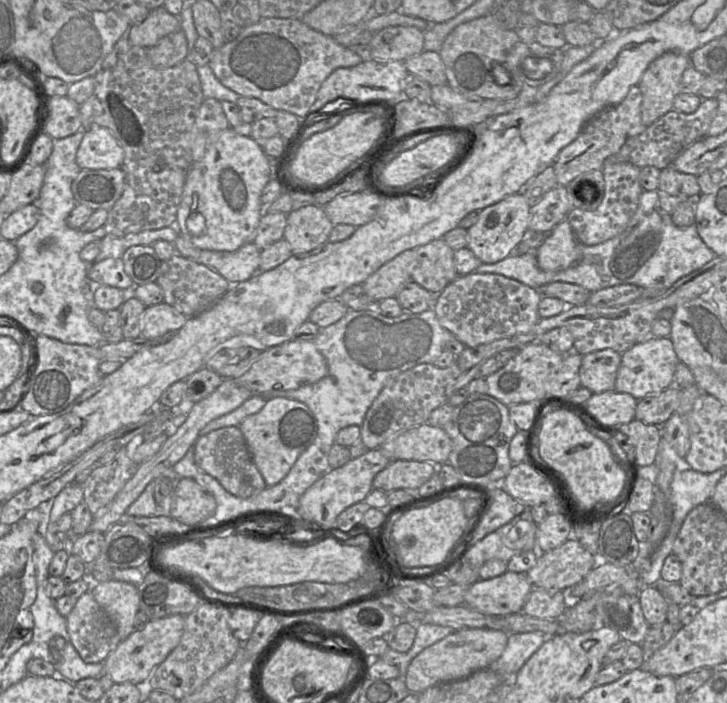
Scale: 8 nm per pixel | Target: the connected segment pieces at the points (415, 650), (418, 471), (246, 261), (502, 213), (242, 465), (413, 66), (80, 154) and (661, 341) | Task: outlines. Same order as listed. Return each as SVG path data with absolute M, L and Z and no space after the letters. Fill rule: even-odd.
M418 622L416 625L416 637L412 647L405 653L399 664L399 679L405 681L407 669L411 661L425 648L442 640L452 633L454 629L426 622Z
M392 460L373 480L373 488L386 493L394 490L416 492L432 475L438 465L414 460Z
M182 235L173 245L176 253L212 268L230 284L246 281L259 271L260 250L252 241L231 252L197 248Z
M522 192L509 195L480 211L478 221L468 229L468 248L482 262L496 263L510 256L529 232L531 205Z
M239 426L219 428L199 436L193 450L196 465L215 478L232 495L249 499L267 487L263 476L252 460Z
M422 51L404 61L409 74L424 80L431 86L446 85L445 66L439 52Z
M92 127L84 132L76 153L76 162L81 169L121 168L124 154L109 129Z
M649 337L622 353L615 391L631 394L637 400L648 395L661 393L674 385L674 374L679 362L670 337Z

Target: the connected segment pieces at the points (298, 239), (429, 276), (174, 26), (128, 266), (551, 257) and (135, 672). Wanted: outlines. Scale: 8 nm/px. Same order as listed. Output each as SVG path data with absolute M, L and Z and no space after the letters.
M312 204L299 208L298 210L291 210L287 214L283 238L289 243L292 254L308 253L328 242L333 226L334 225L326 215L324 208Z
M443 239L415 248L416 265L412 281L438 295L458 277L454 265L454 250Z
M160 6L150 10L141 23L131 25L126 36L133 45L149 48L179 29L179 16L169 13L163 6Z
M136 245L129 247L122 256L125 272L134 285L156 282L162 262L152 245Z
M567 219L557 224L535 250L537 264L543 271L569 268L581 257L581 244Z
M171 615L150 620L142 630L134 630L127 638L121 640L116 649L105 659L104 674L108 675L115 684L144 683L179 644L184 631L184 621L185 615Z

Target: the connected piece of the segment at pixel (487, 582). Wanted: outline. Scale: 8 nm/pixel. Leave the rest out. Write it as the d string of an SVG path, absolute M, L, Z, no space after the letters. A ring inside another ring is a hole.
M507 570L490 579L479 579L467 590L464 605L490 616L522 612L533 587L527 575Z

